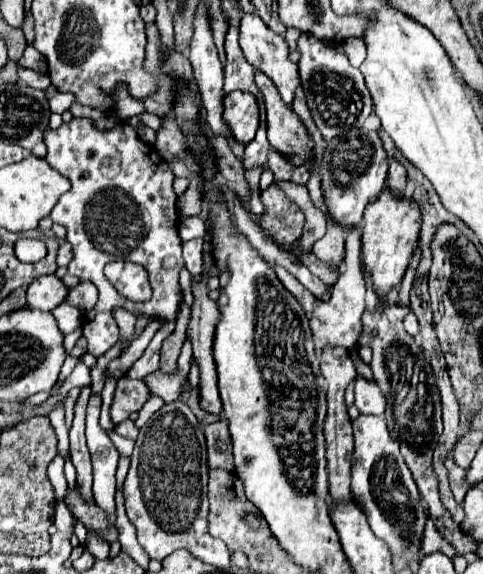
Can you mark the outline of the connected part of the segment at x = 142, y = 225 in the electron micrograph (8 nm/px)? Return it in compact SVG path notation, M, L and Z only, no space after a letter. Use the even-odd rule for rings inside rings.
M73 118L69 124L63 124L59 130L45 130L45 144L47 144L47 156L51 168L61 172L71 180L71 190L63 194L57 202L57 206L51 212L53 222L63 224L67 228L67 240L73 246L73 260L69 264L69 274L79 276L81 280L91 280L99 288L99 298L95 308L87 312L85 324L83 324L83 336L87 338L87 352L95 358L103 356L109 348L113 348L119 340L119 328L113 318L113 306L123 306L133 314L141 316L153 316L163 318L165 322L171 322L177 318L179 310L179 270L183 268L181 258L181 236L177 232L177 208L175 208L175 192L173 192L173 180L175 174L169 168L163 158L153 150L153 146L145 144L137 132L127 124L119 124L113 130L99 132L91 120L87 118ZM113 260L129 260L141 264L149 274L149 284L153 288L153 296L147 302L131 302L123 298L105 278L103 268L107 262Z

